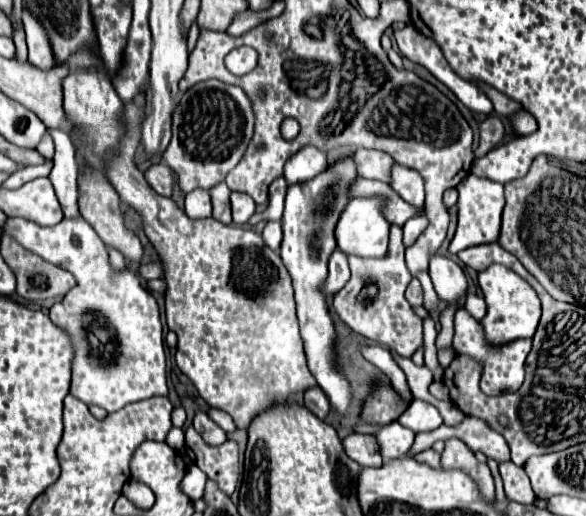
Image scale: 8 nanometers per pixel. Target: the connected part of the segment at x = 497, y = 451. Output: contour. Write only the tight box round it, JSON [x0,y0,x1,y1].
[408,417,510,465]

